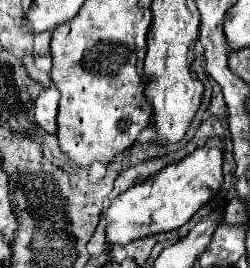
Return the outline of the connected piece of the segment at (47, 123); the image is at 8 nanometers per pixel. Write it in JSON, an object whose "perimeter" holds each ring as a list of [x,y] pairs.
{"perimeter":[[[54,85],[46,87],[36,99],[36,123],[48,133],[56,133],[58,101],[60,101],[60,91],[56,91]]]}

